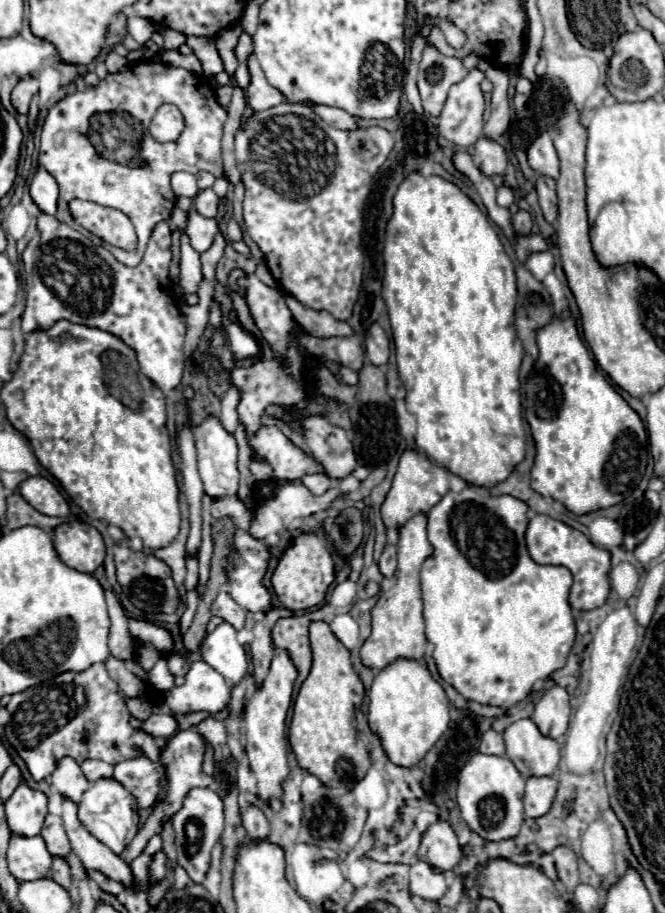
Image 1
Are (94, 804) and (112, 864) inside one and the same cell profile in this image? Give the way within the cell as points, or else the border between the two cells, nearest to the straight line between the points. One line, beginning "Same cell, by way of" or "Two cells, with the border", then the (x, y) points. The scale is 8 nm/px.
Two cells, with the border (78, 805), (78, 817), (83, 826), (103, 844), (106, 844), (115, 854), (120, 855)

